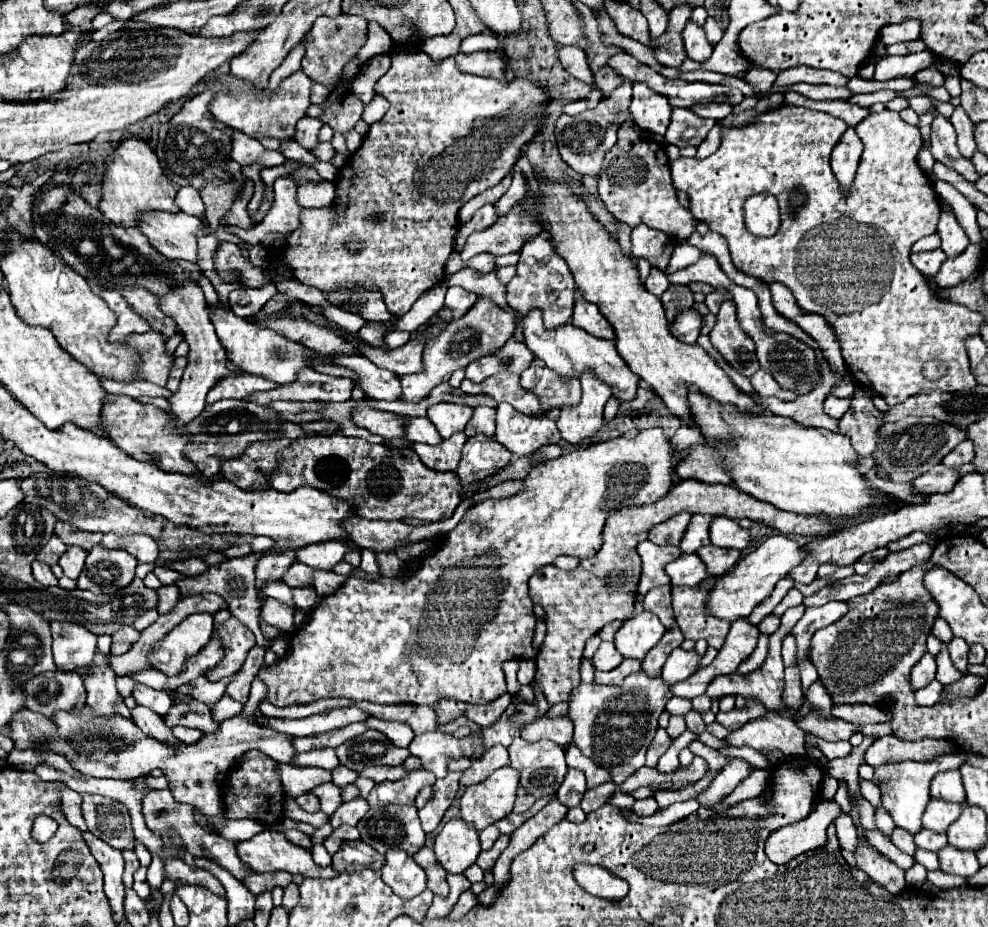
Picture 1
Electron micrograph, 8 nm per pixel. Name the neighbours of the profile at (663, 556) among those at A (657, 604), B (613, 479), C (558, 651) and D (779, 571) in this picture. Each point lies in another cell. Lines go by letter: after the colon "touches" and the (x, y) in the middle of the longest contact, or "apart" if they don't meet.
A: touches (656, 587)
B: apart
C: touches (640, 566)
D: apart

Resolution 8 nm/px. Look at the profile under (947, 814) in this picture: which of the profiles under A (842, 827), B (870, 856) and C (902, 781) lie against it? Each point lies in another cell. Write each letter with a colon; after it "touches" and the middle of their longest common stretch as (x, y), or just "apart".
A: apart
B: apart
C: touches (924, 813)

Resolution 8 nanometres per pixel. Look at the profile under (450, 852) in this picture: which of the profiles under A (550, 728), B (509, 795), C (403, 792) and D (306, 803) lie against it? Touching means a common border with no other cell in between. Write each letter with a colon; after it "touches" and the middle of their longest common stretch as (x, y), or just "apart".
A: apart
B: touches (469, 823)
C: apart
D: apart

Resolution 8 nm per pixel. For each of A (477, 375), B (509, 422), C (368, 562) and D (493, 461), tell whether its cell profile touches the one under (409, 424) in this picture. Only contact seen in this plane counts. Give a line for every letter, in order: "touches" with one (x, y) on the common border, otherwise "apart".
A: apart
B: apart
C: apart
D: apart

